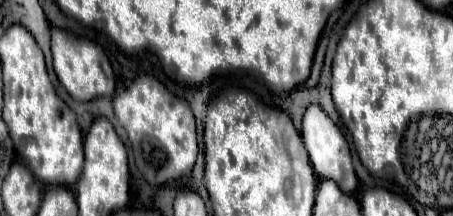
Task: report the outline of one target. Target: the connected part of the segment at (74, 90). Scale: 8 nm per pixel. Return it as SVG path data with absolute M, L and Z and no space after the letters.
M52 28L52 56L54 56L54 72L58 82L66 88L66 92L78 102L90 102L100 96L114 96L114 74L112 66L104 54L104 50L90 42L74 38L72 34Z

